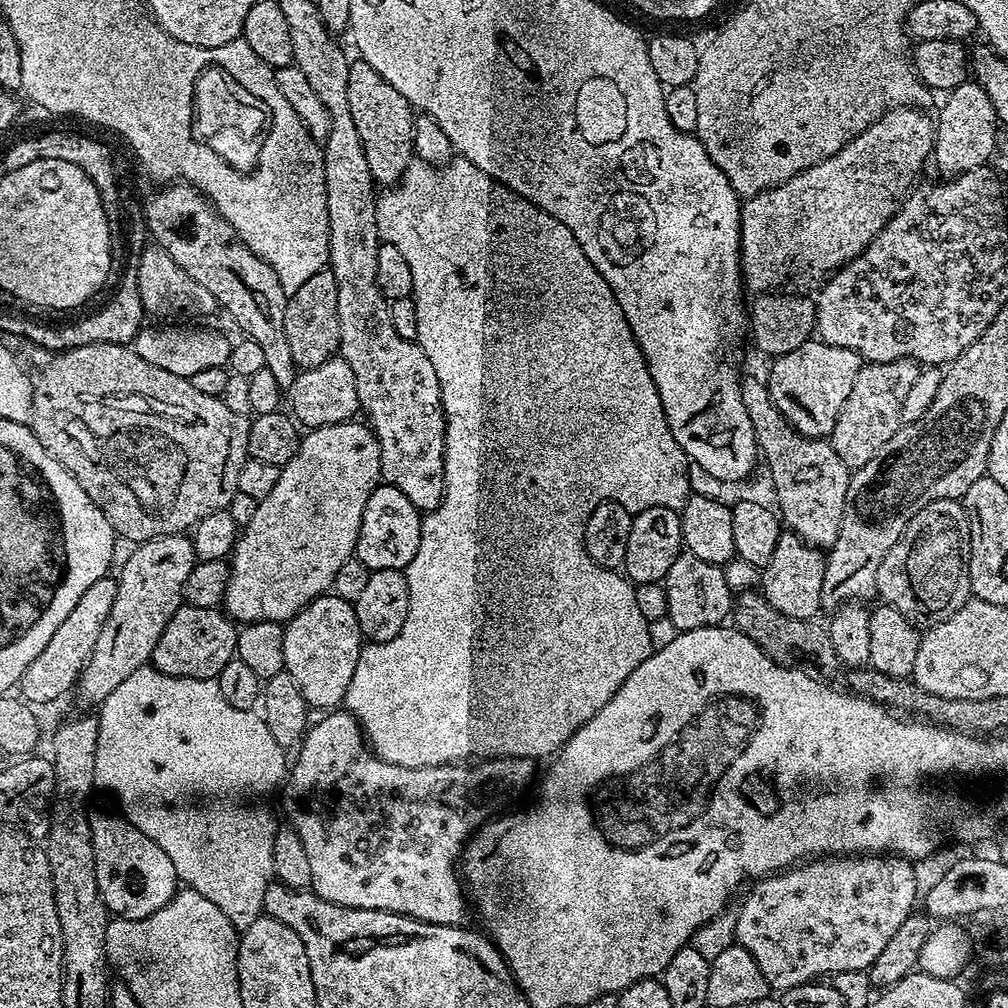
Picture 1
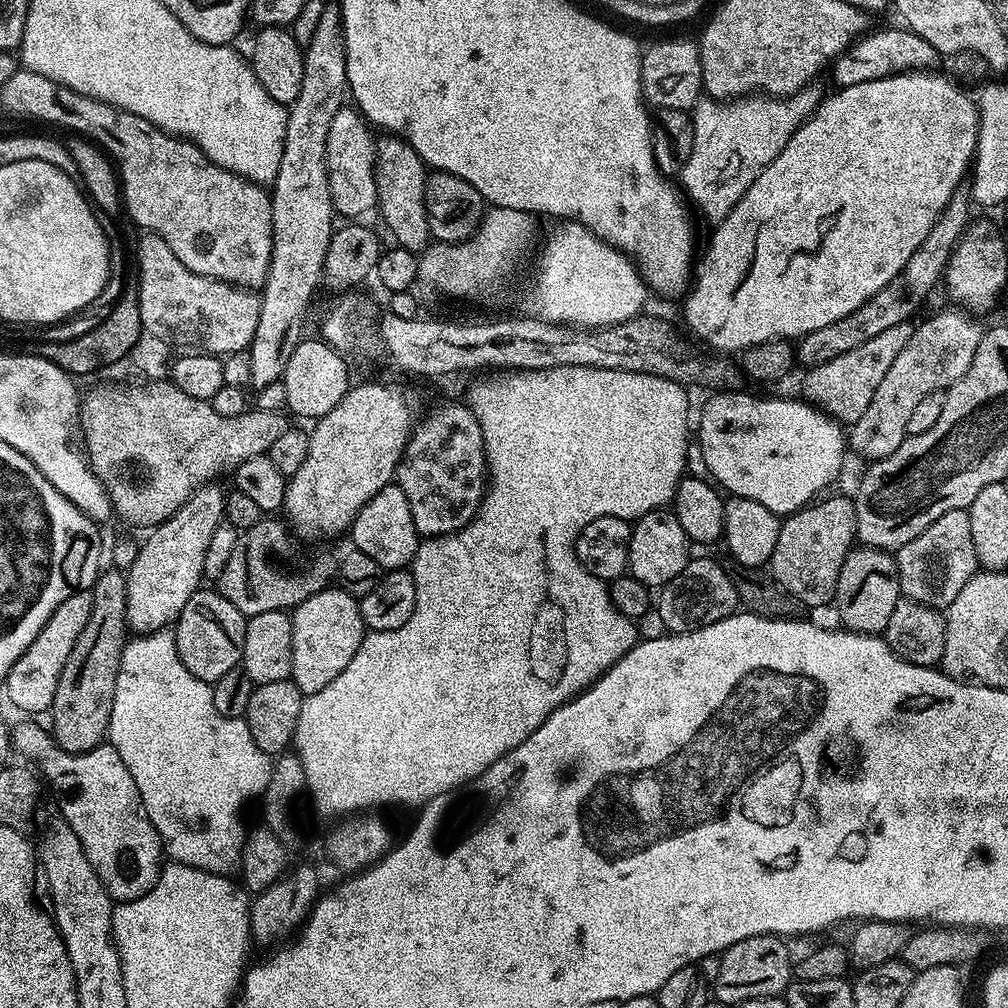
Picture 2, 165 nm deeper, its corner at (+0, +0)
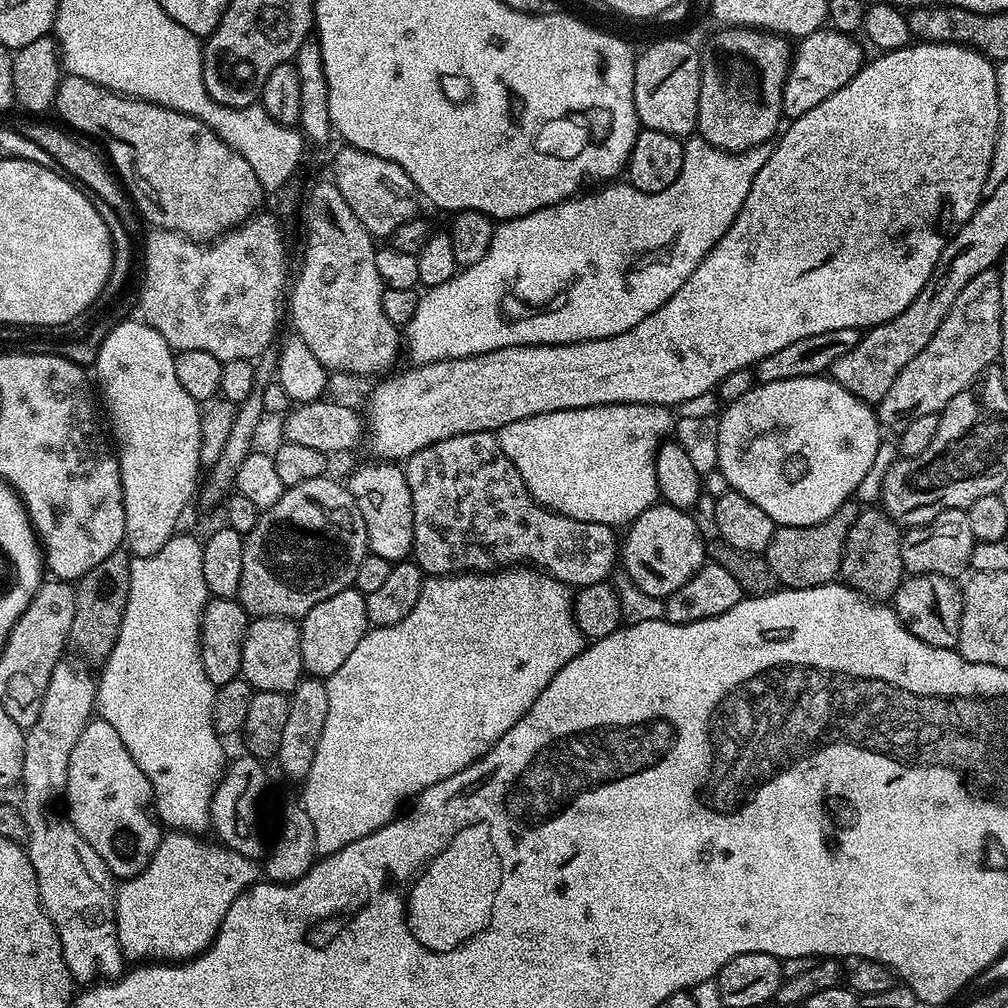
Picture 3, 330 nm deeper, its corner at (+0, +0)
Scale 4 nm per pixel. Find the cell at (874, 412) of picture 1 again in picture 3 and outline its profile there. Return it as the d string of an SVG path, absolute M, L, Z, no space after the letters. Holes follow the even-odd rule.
M995 267L982 270L982 274L978 274L966 286L966 290L962 290L962 294L958 294L958 298L954 298L954 306L950 306L950 314L946 314L946 318L942 322L942 326L938 326L938 330L934 334L934 338L930 338L930 342L926 342L926 347L918 353L915 358L910 358L910 362L906 362L906 366L902 370L902 374L898 374L898 378L894 378L894 382L890 385L890 390L886 390L886 398L882 398L880 403L875 405L874 411L876 418L880 422L881 429L892 431L892 434L899 434L902 430L906 430L906 426L910 426L910 422L914 422L914 418L922 418L922 414L939 414L944 411L944 407L950 402L950 398L954 398L954 394L962 394L962 390L969 388L973 382L977 380L984 371L993 367L1000 358L1000 343L1002 342L1002 290L1000 289L1000 274Z

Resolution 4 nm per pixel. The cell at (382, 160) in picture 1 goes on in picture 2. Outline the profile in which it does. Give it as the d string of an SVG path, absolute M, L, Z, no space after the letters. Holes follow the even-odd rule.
M384 134L376 142L376 196L378 213L399 247L420 254L428 247L428 219L426 218L426 182L429 169L424 159L403 138Z

